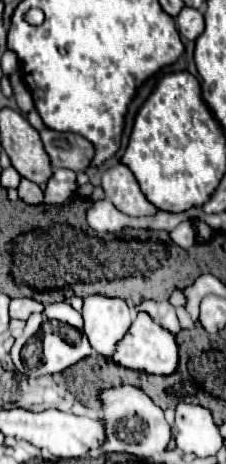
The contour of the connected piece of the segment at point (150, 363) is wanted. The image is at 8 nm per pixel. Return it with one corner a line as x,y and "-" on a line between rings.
140,312
138,320
134,320
126,336
116,344
112,358
124,368
142,370
148,374
172,374
178,364
178,346
174,342
174,336
166,328
156,324
148,314

